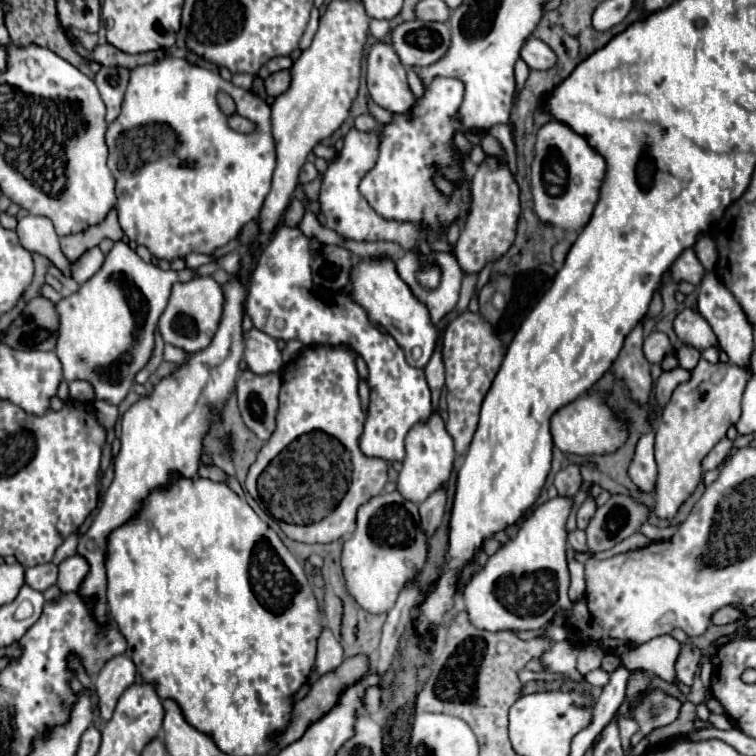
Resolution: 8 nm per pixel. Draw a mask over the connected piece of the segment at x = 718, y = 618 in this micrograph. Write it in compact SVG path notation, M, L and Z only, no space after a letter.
M724 606L724 608L720 608L720 610L716 610L716 612L712 614L710 622L716 624L716 626L720 626L720 624L736 622L736 620L742 618L742 616L744 616L744 614L742 614L738 608L734 608L734 606Z

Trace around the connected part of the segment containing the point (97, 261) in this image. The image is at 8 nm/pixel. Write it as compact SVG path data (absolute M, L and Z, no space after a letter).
M98 246L86 250L86 252L76 260L76 262L70 264L72 280L76 280L78 284L90 280L90 278L100 270L102 262L104 262L104 254L102 254L102 250L100 250Z

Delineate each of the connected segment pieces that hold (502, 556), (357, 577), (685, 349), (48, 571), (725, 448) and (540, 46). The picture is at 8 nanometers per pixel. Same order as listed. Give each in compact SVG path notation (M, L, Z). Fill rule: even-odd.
M562 496L536 506L534 512L524 518L516 536L488 556L484 568L470 576L462 590L462 600L468 620L476 628L488 632L540 630L550 624L560 610L570 608L570 572L566 560L566 518L570 508L572 498Z
M398 492L380 494L378 498L372 498L368 504L358 508L358 526L354 534L348 540L344 540L342 568L344 568L346 588L352 594L352 598L358 602L358 606L364 608L366 612L386 614L396 604L396 598L402 592L402 588L410 580L414 580L416 574L422 570L426 556L428 556L428 536L422 534L418 506L414 502L404 500Z
M680 346L676 350L676 358L680 360L680 366L686 368L686 370L694 370L698 360L700 360L700 352L696 348L690 348L690 346Z
M46 562L42 566L32 566L32 568L26 568L26 584L32 586L34 590L40 590L44 592L48 586L56 584L56 578L58 578L58 568L56 564L52 562Z
M722 438L712 450L710 450L710 454L704 458L704 462L702 462L702 470L704 472L708 472L708 470L714 470L726 456L728 456L728 452L730 452L730 448L732 448L732 440L730 438Z
M530 36L522 50L520 50L520 58L532 68L532 70L548 70L554 66L554 52L550 50L550 46L546 46L542 40Z

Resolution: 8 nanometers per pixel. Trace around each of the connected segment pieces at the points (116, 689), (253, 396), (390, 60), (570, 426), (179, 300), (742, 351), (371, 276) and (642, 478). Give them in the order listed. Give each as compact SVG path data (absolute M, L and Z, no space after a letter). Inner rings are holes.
M120 654L110 658L100 674L96 676L96 694L98 694L98 704L100 704L100 718L110 720L114 706L122 692L134 684L136 678L136 666L134 662Z
M244 370L238 376L236 396L242 420L262 442L266 442L274 432L278 392L280 376L276 372L260 376L252 370Z
M376 42L366 58L368 92L374 102L394 114L408 114L416 96L406 82L406 68L402 66L394 48L386 42Z
M600 394L580 396L568 406L558 408L550 418L550 432L552 432L554 446L558 446L562 452L572 452L572 454L614 452L628 438L628 430L624 430L624 424L614 418L612 410L604 404Z
M196 276L190 282L176 282L172 286L172 294L168 300L166 310L160 316L158 330L166 344L178 346L184 352L198 352L204 350L218 328L218 322L222 318L222 306L224 306L224 294L222 286L210 278L210 276Z
M706 272L706 276L702 278L702 284L700 284L700 294L698 294L700 314L710 322L710 326L716 332L718 342L720 342L722 350L728 354L730 362L734 362L736 366L740 366L744 370L750 370L750 356L754 352L754 344L752 344L752 326L750 326L746 314L742 312L736 298L724 288L724 284L718 280L718 276L714 272Z
M374 258L374 260L358 260L352 268L352 286L354 286L354 300L366 310L368 318L374 324L380 324L396 342L402 346L406 354L406 362L424 368L434 352L434 342L438 340L438 330L430 322L430 316L426 314L426 306L418 302L412 294L410 288L404 284L404 280L396 272L396 264L392 258ZM414 348L422 348L422 356L418 360L412 358Z
M646 432L640 436L636 444L634 458L628 468L628 476L642 492L654 492L656 486L656 460L654 460L654 432Z

